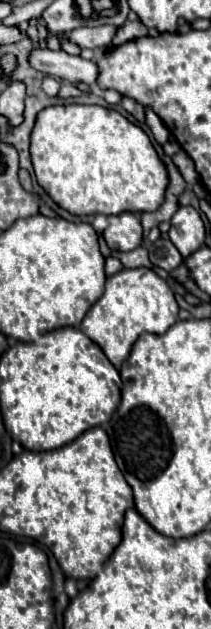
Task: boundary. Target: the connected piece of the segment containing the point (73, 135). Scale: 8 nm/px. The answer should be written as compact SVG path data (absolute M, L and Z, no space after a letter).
M50 105L36 117L30 155L38 185L72 215L154 211L164 201L168 173L148 135L114 109L98 105Z

